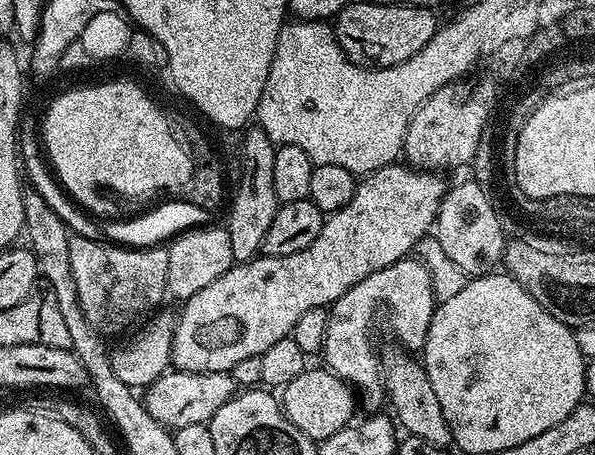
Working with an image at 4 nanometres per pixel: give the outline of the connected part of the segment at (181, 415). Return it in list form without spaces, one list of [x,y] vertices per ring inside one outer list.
[[[167,370],[165,375],[150,384],[144,391],[144,404],[148,413],[169,429],[184,425],[209,424],[211,417],[236,394],[236,384],[229,371],[179,371]]]

